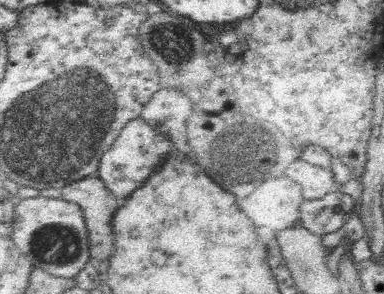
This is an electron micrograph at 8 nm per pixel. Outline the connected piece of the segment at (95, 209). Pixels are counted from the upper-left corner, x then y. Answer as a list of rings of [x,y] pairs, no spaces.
[[[87,177],[80,181],[68,184],[61,189],[57,195],[66,202],[76,204],[86,224],[86,237],[88,238],[88,255],[91,260],[98,262],[98,265],[104,265],[109,259],[114,242],[112,242],[112,232],[110,232],[110,215],[118,207],[117,199],[111,191],[104,185],[100,178]]]

